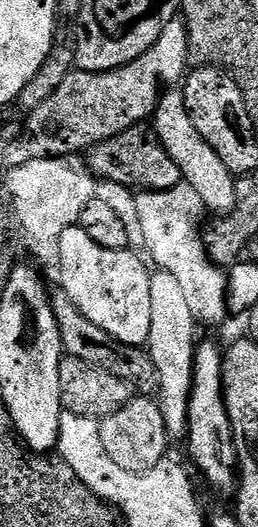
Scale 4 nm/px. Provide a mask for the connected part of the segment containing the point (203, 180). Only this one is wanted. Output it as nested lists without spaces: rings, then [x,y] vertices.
[[[168,89],[161,94],[160,102],[156,105],[154,116],[154,134],[160,140],[161,145],[174,157],[174,165],[178,165],[183,182],[188,183],[198,197],[202,197],[205,208],[212,213],[227,213],[236,206],[236,180],[226,165],[222,165],[222,157],[206,145],[206,141],[194,129],[190,121],[190,113],[186,109],[183,90]]]

